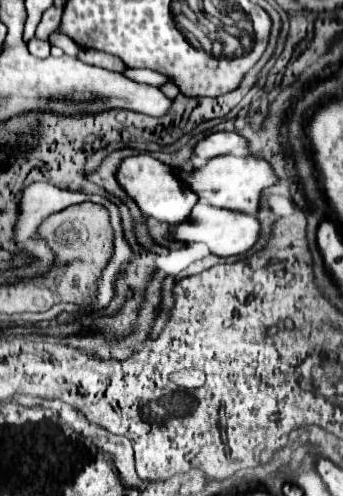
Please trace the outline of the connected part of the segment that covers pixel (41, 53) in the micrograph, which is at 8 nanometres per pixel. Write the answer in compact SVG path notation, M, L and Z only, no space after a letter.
M32 37L28 41L28 51L34 55L34 57L48 57L50 55L50 43L46 39L38 39L38 37Z

